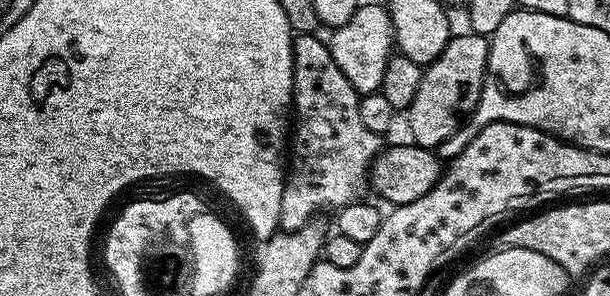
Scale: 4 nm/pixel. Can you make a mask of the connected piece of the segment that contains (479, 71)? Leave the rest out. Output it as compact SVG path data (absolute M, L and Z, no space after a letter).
M453 35L446 50L442 50L436 61L423 69L418 92L414 94L414 100L406 110L408 128L412 131L411 143L420 148L435 150L440 143L450 140L461 127L460 119L464 115L465 119L476 107L488 65L489 37L467 35Z

